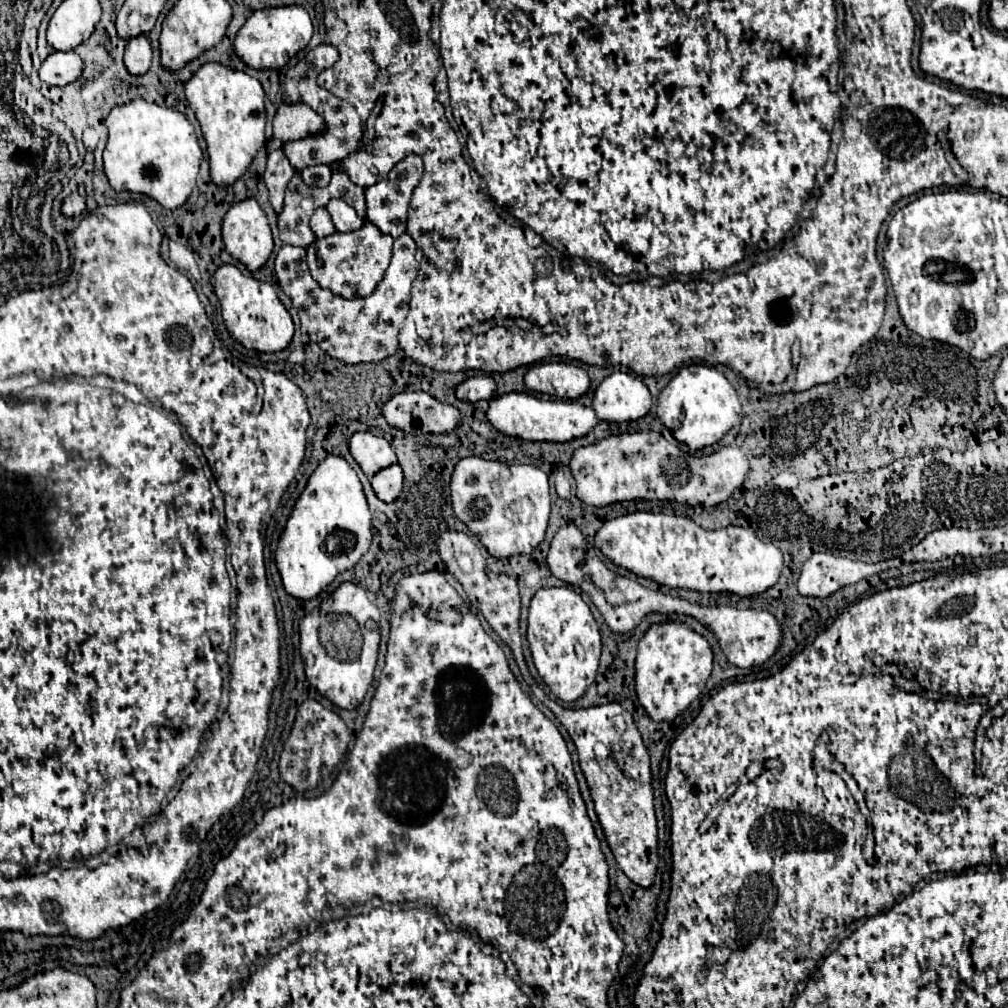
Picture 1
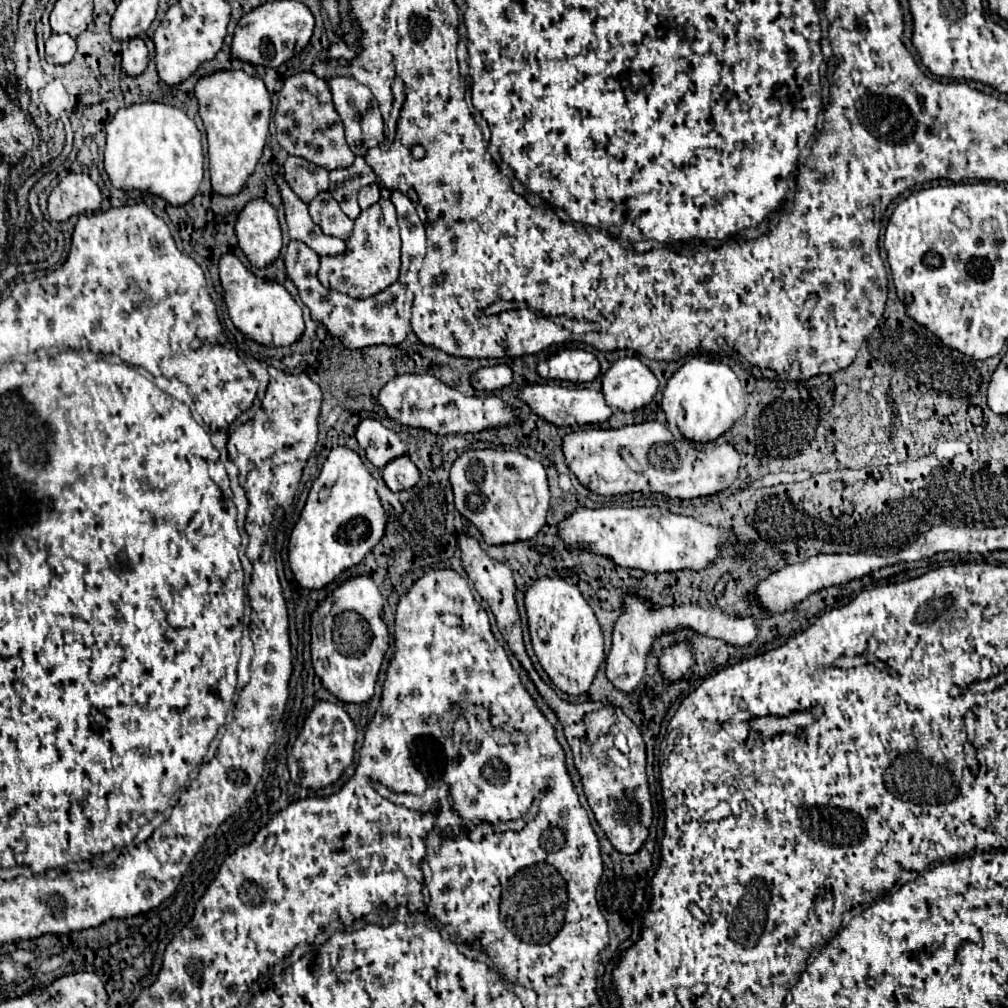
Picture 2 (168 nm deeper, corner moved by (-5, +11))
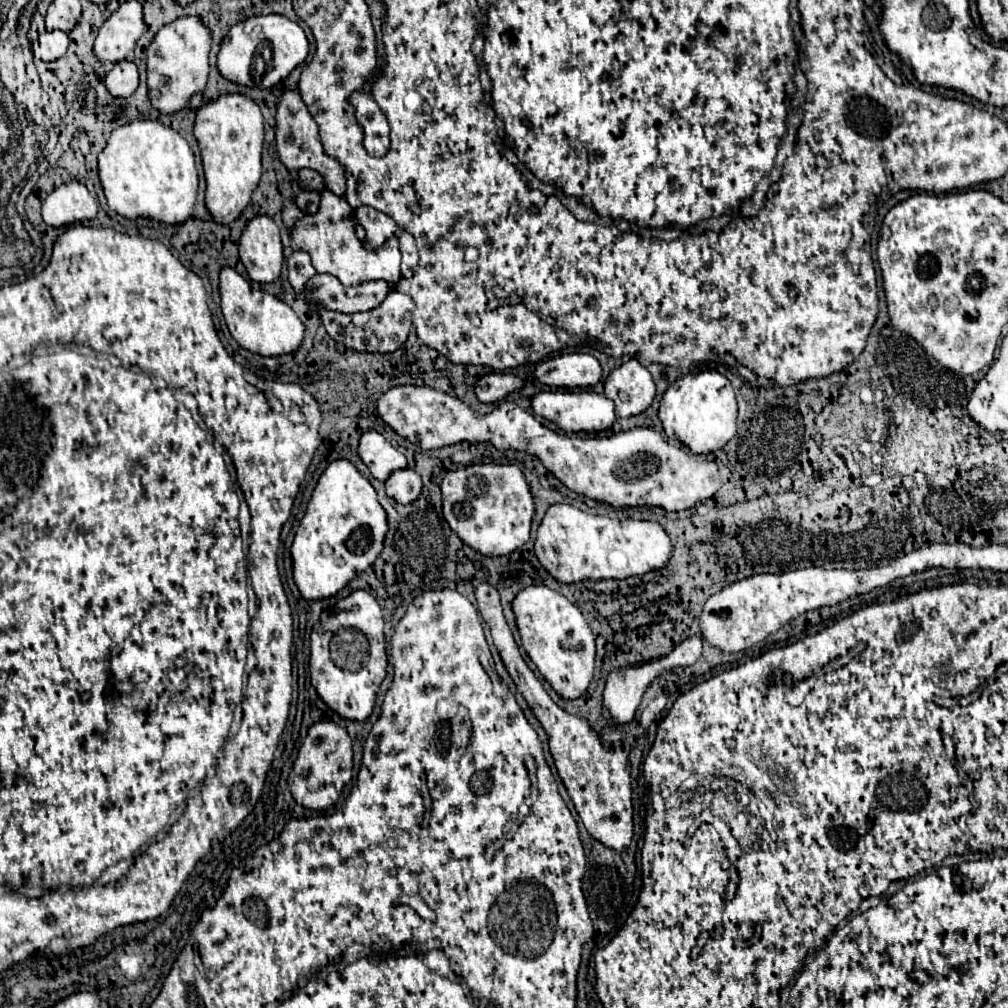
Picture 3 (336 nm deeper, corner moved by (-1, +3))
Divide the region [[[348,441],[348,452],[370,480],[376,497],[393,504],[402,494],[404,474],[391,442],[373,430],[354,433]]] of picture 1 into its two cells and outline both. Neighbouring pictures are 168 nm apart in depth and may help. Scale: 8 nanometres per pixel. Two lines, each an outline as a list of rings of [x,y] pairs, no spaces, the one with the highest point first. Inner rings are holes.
[[[373,430],[354,433],[348,441],[348,452],[368,480],[381,469],[397,464],[398,459],[391,442]]]
[[[394,464],[375,473],[370,479],[370,484],[380,501],[385,504],[393,504],[402,494],[403,481],[402,467]]]

